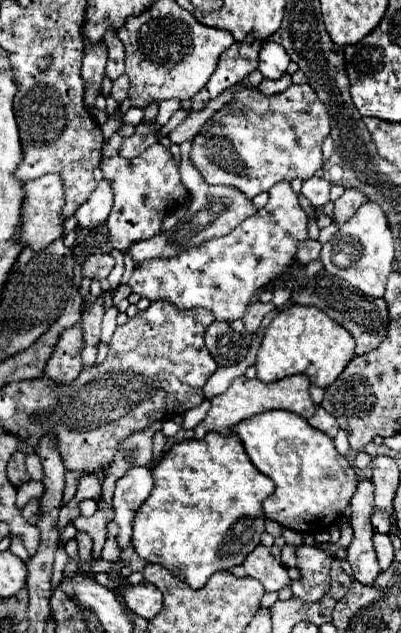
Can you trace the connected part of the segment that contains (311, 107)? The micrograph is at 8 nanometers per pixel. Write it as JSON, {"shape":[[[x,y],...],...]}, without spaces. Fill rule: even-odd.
{"shape":[[[237,85],[233,99],[223,105],[209,123],[193,137],[191,161],[203,175],[209,185],[229,185],[245,193],[247,199],[255,197],[257,193],[269,191],[279,181],[293,181],[293,179],[309,179],[323,167],[323,153],[321,143],[329,133],[329,113],[323,101],[313,93],[309,85],[291,85],[287,91],[279,95],[263,95],[257,87],[243,87]]]}

